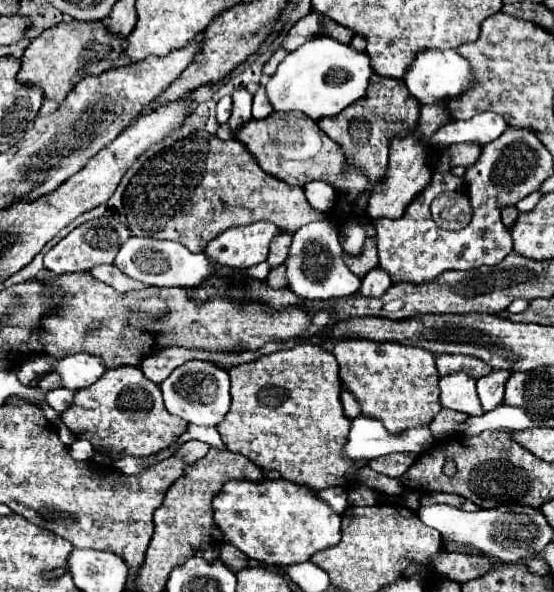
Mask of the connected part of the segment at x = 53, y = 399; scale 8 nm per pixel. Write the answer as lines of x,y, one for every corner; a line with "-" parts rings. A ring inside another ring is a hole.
55,388
55,390
47,392
47,404
61,414
69,406
73,406
73,392
67,388

